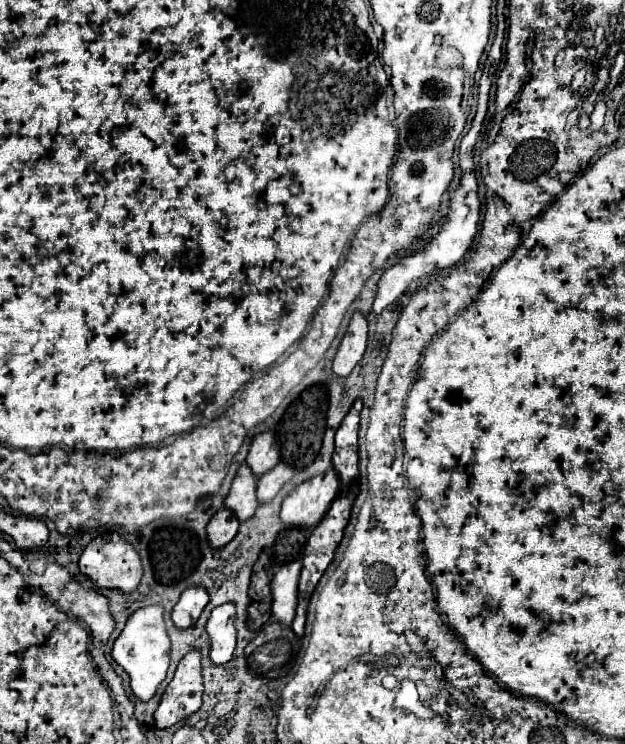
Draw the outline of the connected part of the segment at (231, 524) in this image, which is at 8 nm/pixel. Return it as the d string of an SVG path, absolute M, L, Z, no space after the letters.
M225 506L219 508L207 526L207 536L211 546L215 548L229 544L237 534L237 528L239 528L239 520L235 518L235 514L231 510L225 510Z

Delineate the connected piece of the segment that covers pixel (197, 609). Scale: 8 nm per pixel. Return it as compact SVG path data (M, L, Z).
M189 586L181 594L179 602L173 608L175 626L177 628L193 626L199 620L199 616L203 612L203 608L207 606L207 602L209 602L209 594L207 594L207 590L203 590L203 586Z

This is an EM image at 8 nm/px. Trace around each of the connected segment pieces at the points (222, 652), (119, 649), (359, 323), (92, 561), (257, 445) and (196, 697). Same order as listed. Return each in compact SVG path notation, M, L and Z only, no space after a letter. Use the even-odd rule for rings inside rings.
M225 602L211 612L207 622L207 634L211 638L211 660L215 664L225 664L237 646L237 630L235 630L235 604Z
M159 604L145 606L129 616L121 636L115 640L111 656L129 674L131 690L141 702L151 700L157 686L163 682L169 668L169 650L171 650L171 640L167 636L165 622L163 622L163 606Z
M355 312L351 322L349 322L347 334L343 336L343 340L339 344L339 350L335 354L333 372L337 376L351 374L355 364L359 364L359 360L363 358L365 344L367 344L367 320L361 312Z
M105 534L105 536L97 536L93 538L87 548L83 550L81 558L79 558L79 568L85 576L91 578L91 582L99 588L117 588L125 594L133 592L137 588L137 584L141 582L141 558L137 554L137 550L133 548L133 544L129 544L125 538L121 538L119 534Z
M271 430L257 434L247 454L247 464L253 470L253 474L261 476L269 472L277 462L279 462L279 444L275 440L275 434Z
M191 650L179 662L173 680L169 682L159 708L155 710L157 728L169 728L193 712L199 710L203 696L203 672L201 672L201 654Z

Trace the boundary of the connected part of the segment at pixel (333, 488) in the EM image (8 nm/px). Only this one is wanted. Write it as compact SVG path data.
M327 468L323 474L317 474L301 482L281 506L281 520L289 526L309 528L317 524L323 514L329 510L339 490L339 476L335 468Z

